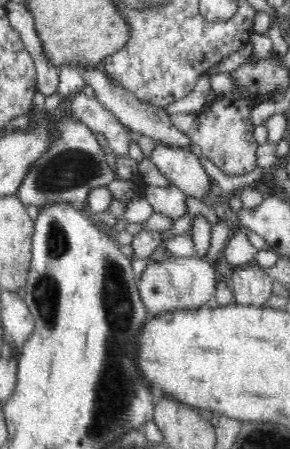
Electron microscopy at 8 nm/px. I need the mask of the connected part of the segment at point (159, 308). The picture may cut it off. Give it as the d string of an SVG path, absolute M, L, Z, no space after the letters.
M193 255L188 258L177 258L177 257L165 257L160 262L154 262L142 271L140 281L138 282L138 289L140 297L144 307L146 308L149 316L156 316L166 311L175 310L195 310L200 309L207 305L207 302L212 298L214 294L212 288L216 285L217 274L215 273L216 268L214 262L211 260L203 259Z

